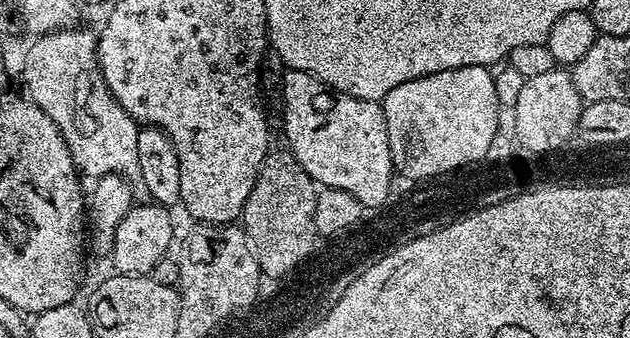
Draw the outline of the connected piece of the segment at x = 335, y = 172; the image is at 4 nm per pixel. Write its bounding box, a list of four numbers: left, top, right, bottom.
[283,70,397,203]

